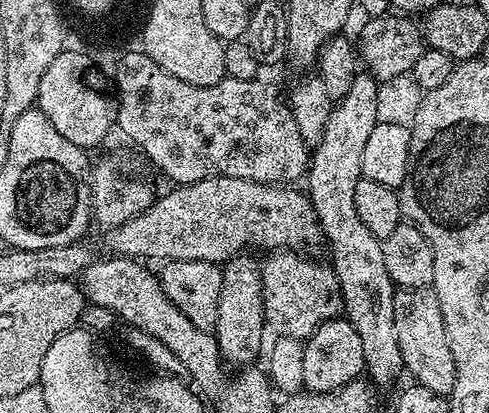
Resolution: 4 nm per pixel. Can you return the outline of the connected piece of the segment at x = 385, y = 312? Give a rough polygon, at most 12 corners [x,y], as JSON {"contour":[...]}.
{"contour":[[358,72],[312,147],[307,193],[374,387],[402,373],[395,287],[355,184],[379,83]]}

